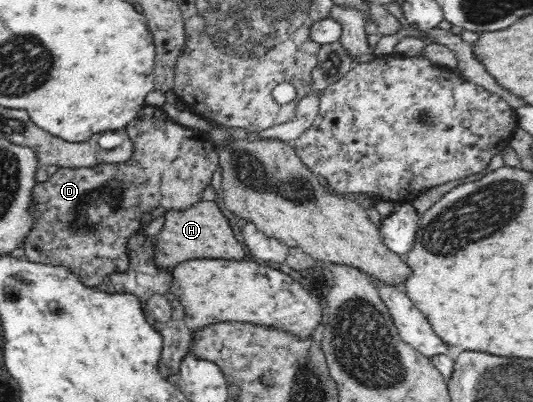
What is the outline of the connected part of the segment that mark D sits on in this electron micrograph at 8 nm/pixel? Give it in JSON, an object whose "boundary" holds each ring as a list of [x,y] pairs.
{"boundary":[[[148,105],[142,108],[142,112],[138,114],[136,120],[128,123],[124,128],[129,134],[133,142],[133,153],[131,157],[122,163],[114,163],[112,166],[106,166],[106,172],[96,172],[96,166],[80,167],[80,168],[64,168],[60,167],[54,174],[50,175],[46,182],[36,183],[32,188],[32,204],[36,205],[34,213],[39,220],[34,224],[34,228],[30,230],[26,240],[24,240],[25,255],[30,262],[48,263],[52,266],[65,266],[67,270],[71,270],[71,274],[79,279],[84,286],[91,288],[96,287],[103,282],[105,278],[110,278],[112,273],[123,273],[129,267],[129,258],[127,255],[127,242],[131,236],[140,232],[152,220],[162,217],[164,212],[168,209],[186,210],[190,208],[195,202],[200,202],[202,198],[202,191],[206,185],[210,185],[212,174],[219,165],[218,153],[214,142],[212,141],[209,132],[202,129],[190,129],[183,127],[174,119],[170,118],[166,111],[161,107]]]}

